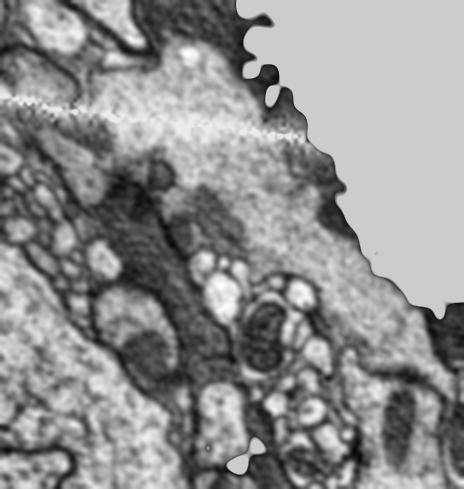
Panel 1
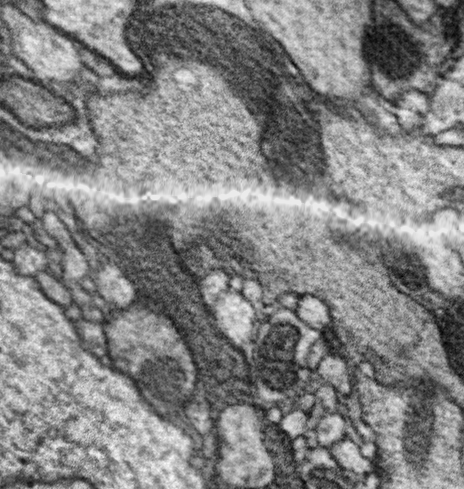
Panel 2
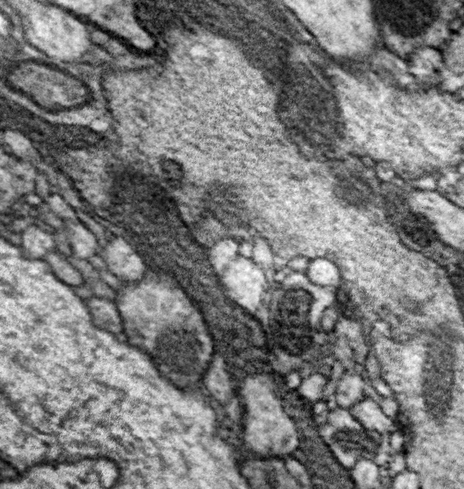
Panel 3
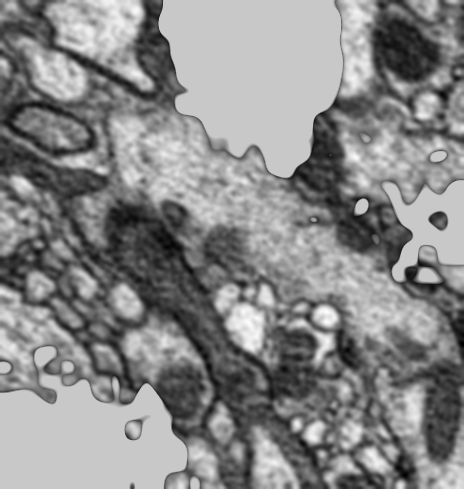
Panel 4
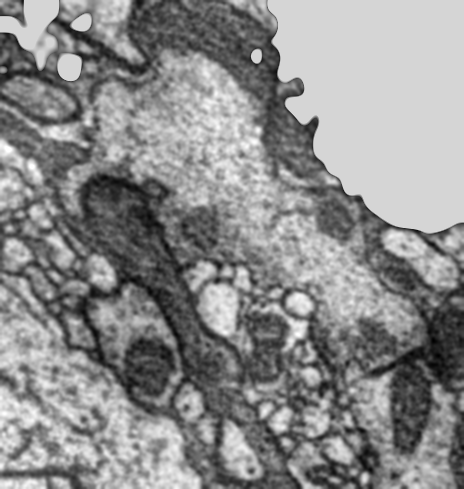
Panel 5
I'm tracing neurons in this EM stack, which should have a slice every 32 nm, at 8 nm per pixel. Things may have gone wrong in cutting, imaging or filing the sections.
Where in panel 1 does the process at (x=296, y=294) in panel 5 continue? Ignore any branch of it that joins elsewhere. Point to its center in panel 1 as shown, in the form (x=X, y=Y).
(x=299, y=292)

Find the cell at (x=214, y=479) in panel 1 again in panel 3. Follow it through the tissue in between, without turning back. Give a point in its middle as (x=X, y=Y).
(x=269, y=477)

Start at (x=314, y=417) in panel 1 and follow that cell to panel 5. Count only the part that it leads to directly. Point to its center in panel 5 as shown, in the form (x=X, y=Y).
(x=316, y=418)

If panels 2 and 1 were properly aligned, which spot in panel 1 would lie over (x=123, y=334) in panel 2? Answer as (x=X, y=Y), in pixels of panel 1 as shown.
(x=109, y=306)

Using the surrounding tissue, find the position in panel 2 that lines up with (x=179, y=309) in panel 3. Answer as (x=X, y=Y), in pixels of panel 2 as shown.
(x=164, y=335)

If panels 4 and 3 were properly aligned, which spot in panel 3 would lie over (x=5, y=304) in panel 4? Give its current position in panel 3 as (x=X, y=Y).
(x=2, y=259)

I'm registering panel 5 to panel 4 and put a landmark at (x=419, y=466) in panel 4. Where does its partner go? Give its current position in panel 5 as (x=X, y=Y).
(x=384, y=461)

